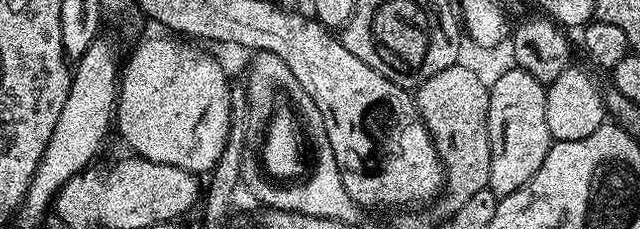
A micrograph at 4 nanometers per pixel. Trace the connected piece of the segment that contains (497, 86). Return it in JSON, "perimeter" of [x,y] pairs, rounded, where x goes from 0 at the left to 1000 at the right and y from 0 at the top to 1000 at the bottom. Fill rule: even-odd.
{"perimeter":[[[794,288],[794,310],[786,310],[764,380],[764,511],[761,515],[761,576],[764,581],[764,790],[770,847],[781,860],[814,825],[845,738],[845,703],[858,668],[864,620],[858,581],[858,511],[855,507],[855,380],[833,319],[820,319],[811,293]]]}

